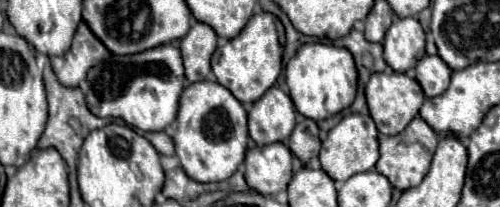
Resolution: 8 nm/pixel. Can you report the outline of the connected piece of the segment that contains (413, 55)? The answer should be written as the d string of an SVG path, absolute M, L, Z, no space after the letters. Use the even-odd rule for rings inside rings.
M396 18L382 42L384 60L394 72L408 72L424 56L424 30L416 18Z

